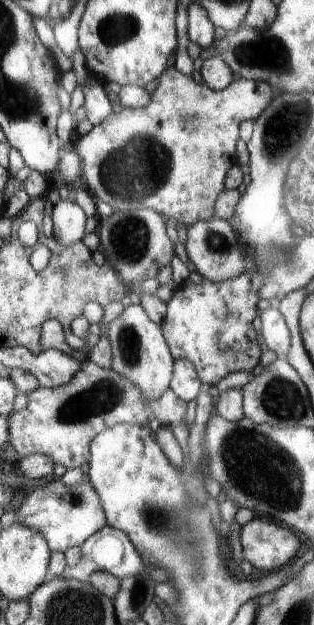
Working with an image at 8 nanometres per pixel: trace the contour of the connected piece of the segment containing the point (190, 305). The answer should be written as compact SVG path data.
M247 271L220 283L209 279L202 279L200 284L188 281L178 286L173 297L166 303L167 312L162 327L172 355L178 359L189 359L195 365L201 382L208 382L214 387L229 372L251 372L259 364L261 350L251 320L257 316L257 292L265 282L261 271Z

